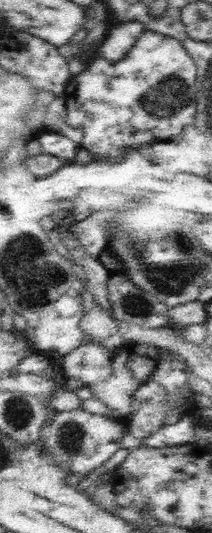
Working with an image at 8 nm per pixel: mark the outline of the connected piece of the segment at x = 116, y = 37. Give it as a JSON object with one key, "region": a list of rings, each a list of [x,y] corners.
{"region":[[[116,21],[116,25],[108,28],[106,38],[96,50],[106,64],[120,61],[144,30],[145,27],[140,22]]]}

